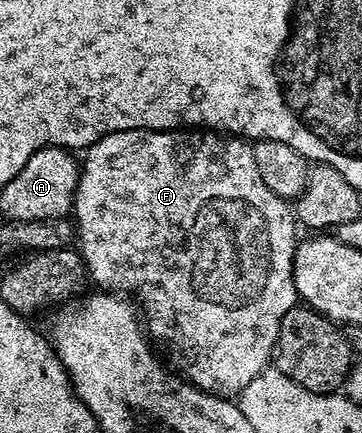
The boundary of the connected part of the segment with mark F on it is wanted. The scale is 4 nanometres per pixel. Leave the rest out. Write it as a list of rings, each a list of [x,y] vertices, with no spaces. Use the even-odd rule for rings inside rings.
[[[204,127],[127,129],[108,133],[88,146],[86,156],[88,158],[83,158],[80,181],[76,185],[74,218],[76,217],[77,223],[80,224],[78,252],[84,259],[87,276],[91,280],[93,277],[100,284],[97,286],[101,290],[123,291],[125,294],[133,293],[128,294],[133,298],[140,297],[138,309],[151,344],[183,380],[194,388],[201,389],[204,393],[212,393],[216,397],[239,398],[240,392],[250,387],[250,382],[263,369],[269,368],[274,357],[282,315],[286,315],[286,311],[298,304],[292,270],[292,260],[298,244],[298,221],[294,216],[293,206],[285,198],[274,195],[274,191],[270,191],[266,183],[262,183],[262,175],[258,175],[258,166],[254,164],[252,145],[247,140],[219,131],[209,131]]]

